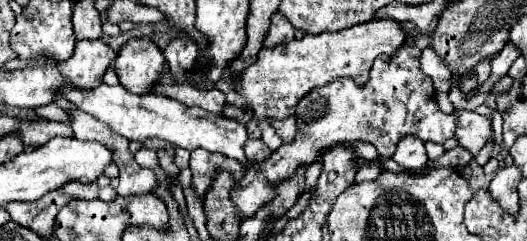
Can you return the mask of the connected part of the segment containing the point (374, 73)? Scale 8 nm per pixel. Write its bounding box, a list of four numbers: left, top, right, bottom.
[231,47,455,221]

